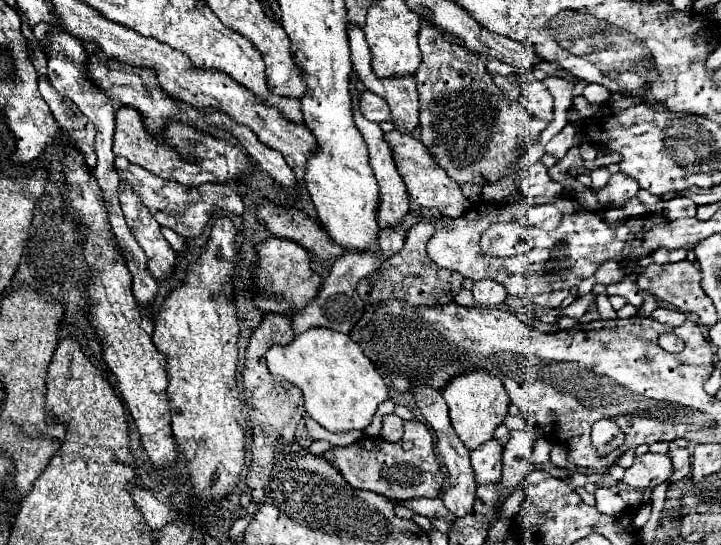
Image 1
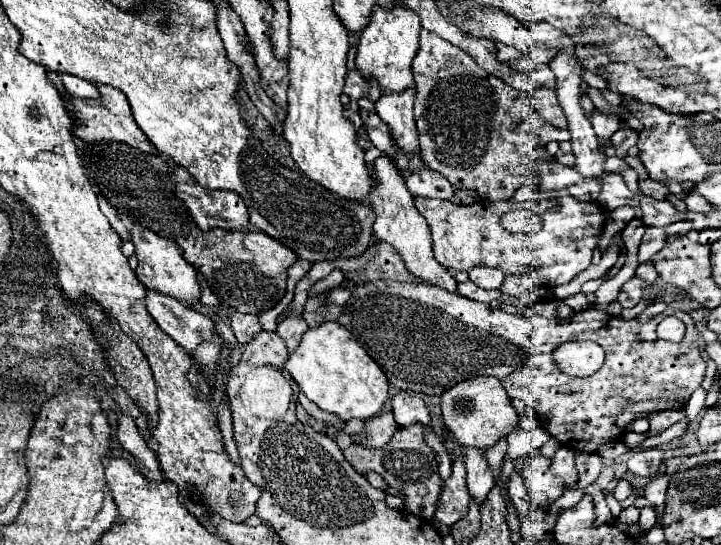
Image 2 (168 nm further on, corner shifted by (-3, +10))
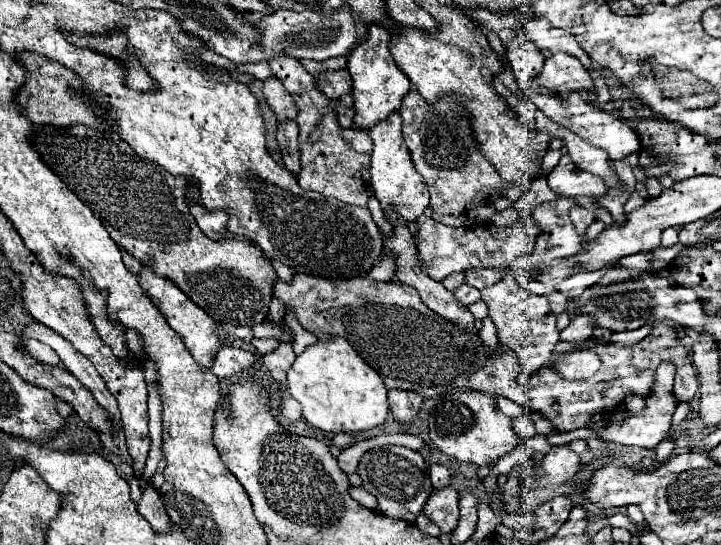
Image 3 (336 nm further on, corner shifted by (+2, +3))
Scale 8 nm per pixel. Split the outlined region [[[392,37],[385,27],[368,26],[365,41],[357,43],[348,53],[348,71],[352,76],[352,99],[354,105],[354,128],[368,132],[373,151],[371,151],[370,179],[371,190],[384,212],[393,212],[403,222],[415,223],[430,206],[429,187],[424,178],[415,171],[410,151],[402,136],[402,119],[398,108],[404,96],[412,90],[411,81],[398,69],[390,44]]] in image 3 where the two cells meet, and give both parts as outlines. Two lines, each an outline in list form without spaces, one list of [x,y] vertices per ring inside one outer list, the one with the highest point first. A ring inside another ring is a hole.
[[[368,26],[368,36],[365,41],[357,43],[348,53],[348,71],[352,76],[352,99],[354,105],[354,128],[368,132],[380,121],[398,112],[404,96],[412,90],[411,81],[398,69],[392,54],[390,44],[392,37],[385,27]]]
[[[398,112],[392,113],[368,130],[368,135],[373,142],[369,169],[371,190],[378,199],[382,211],[393,212],[406,224],[417,222],[425,209],[430,206],[429,187],[418,171],[415,171],[410,151],[402,136],[402,119]]]

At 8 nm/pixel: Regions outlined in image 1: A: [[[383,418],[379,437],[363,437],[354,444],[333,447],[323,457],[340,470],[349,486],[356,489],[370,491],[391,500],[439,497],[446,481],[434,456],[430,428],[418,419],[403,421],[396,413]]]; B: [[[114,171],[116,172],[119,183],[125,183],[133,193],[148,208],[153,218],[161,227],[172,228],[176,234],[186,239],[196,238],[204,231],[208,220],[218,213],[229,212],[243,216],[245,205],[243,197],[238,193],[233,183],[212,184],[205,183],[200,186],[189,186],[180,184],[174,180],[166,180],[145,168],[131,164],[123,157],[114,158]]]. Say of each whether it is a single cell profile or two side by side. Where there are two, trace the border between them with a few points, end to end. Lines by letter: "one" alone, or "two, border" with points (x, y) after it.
A: two, border (403, 421), (403, 433), (397, 441), (386, 441), (381, 436), (379, 437)
B: one

